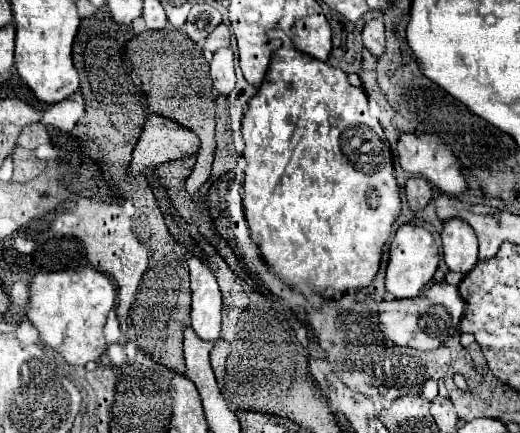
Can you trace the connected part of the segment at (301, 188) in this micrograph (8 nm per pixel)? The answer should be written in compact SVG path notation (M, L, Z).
M284 42L276 52L274 58L270 60L270 68L266 72L266 78L262 80L262 86L254 94L254 98L248 102L248 110L242 118L242 138L244 138L244 160L246 160L246 170L244 170L244 214L250 226L250 236L254 244L260 248L264 260L274 268L274 272L292 288L300 290L310 304L318 306L334 294L344 294L348 288L364 288L372 282L374 274L378 272L380 266L380 256L382 248L390 236L392 222L400 214L400 194L398 194L398 182L394 176L394 158L390 152L390 144L384 136L382 126L374 116L370 116L368 110L368 98L364 88L356 88L348 82L348 76L340 70L334 68L326 62L318 62L316 58L310 58L302 54L300 50L294 50L290 42Z

